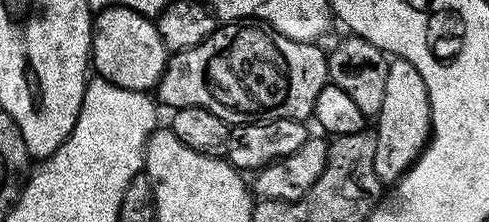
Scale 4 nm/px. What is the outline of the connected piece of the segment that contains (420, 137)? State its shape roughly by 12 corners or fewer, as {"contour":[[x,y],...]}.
{"contour":[[388,68],[376,116],[376,176],[393,184],[430,140],[424,76]]}

